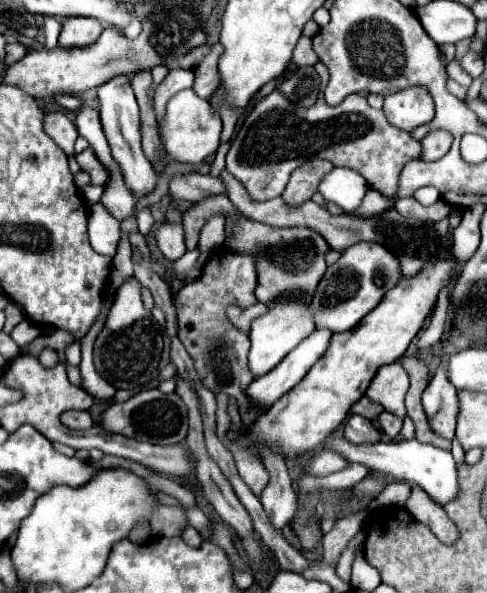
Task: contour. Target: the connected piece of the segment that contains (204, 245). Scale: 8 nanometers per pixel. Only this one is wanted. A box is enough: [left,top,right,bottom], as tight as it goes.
[185,216,225,284]

